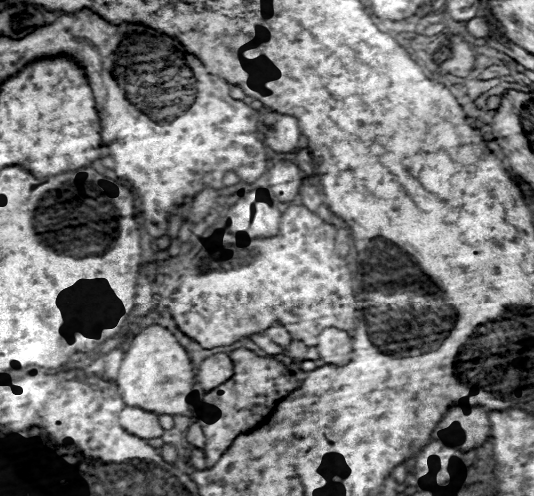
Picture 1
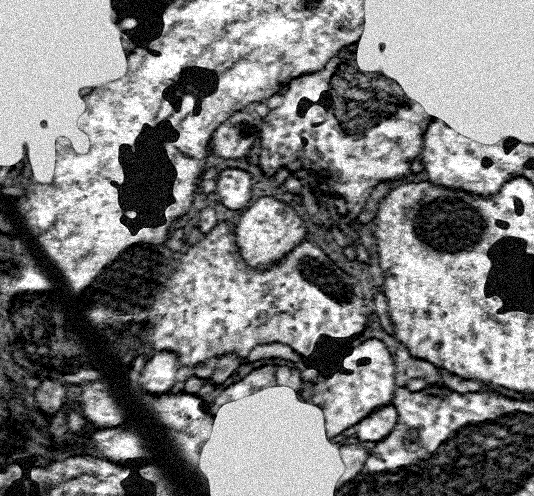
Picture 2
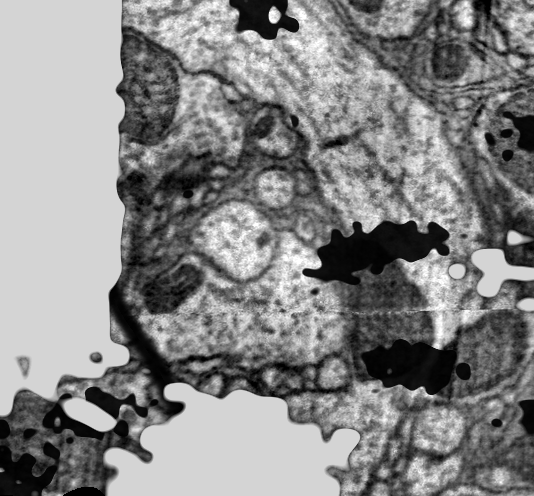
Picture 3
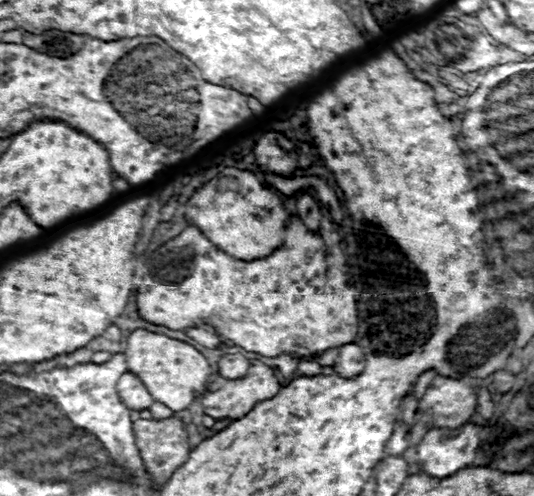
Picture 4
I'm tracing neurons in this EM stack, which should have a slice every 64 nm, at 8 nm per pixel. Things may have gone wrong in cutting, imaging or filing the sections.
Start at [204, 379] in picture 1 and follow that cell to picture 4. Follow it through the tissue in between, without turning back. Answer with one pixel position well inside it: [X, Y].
[234, 366]

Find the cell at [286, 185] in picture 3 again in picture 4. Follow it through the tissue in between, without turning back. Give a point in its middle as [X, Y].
[275, 153]

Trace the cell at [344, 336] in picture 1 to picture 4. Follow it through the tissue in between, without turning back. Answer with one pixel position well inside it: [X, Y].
[350, 362]

